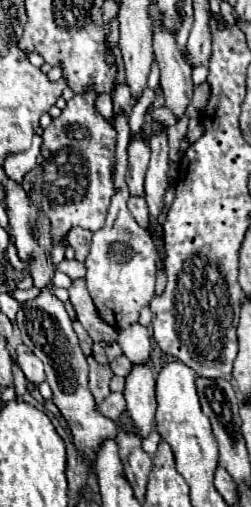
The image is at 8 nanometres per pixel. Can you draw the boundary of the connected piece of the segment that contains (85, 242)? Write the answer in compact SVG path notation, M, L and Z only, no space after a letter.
M71 228L69 230L67 242L75 250L75 260L85 262L87 250L91 246L91 238L93 238L93 232L89 232L89 230L83 230L83 228Z

